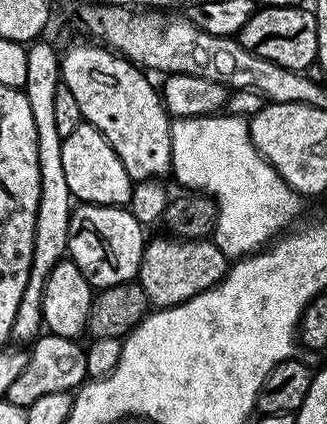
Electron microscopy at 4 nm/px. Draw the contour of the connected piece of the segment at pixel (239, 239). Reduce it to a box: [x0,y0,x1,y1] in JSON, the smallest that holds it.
[171,114,305,258]

